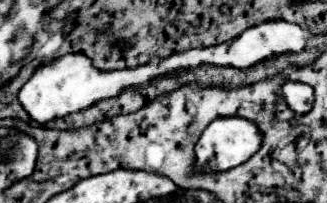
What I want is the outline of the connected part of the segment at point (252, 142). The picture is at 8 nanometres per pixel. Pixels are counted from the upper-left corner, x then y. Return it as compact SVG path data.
M221 117L215 119L201 135L201 139L195 145L195 171L201 173L219 173L219 171L229 171L241 163L245 163L261 145L261 133L257 127L239 117Z

